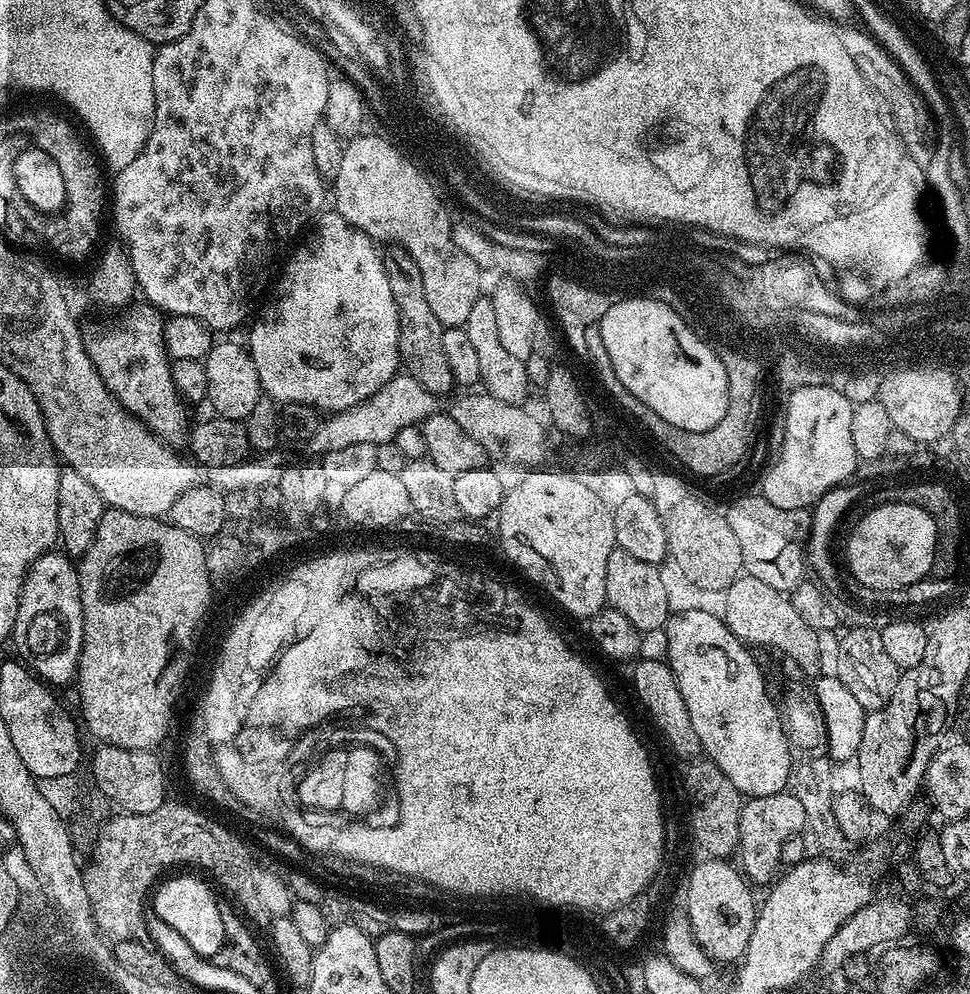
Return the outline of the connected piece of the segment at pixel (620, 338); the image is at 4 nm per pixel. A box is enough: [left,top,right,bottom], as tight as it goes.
[599,295,728,432]

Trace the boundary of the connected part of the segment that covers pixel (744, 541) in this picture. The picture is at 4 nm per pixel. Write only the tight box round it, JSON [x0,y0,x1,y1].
[731,495,812,594]

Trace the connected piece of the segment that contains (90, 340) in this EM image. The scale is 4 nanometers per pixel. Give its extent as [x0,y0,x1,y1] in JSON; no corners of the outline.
[87,302,190,446]

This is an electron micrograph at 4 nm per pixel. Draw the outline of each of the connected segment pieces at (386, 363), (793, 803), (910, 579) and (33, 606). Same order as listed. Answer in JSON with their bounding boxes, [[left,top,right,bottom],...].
[[246,210,401,414],[738,790,806,886],[848,504,936,593],[11,551,83,686]]

